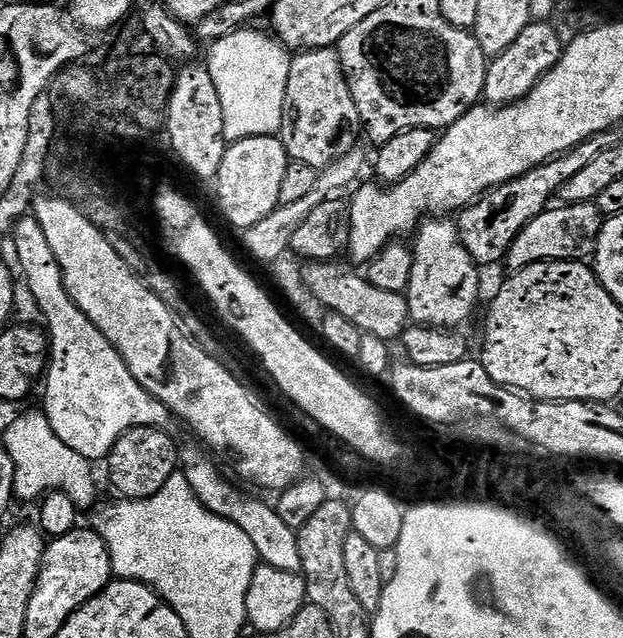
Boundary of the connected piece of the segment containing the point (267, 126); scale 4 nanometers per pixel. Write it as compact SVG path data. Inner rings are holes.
M255 29L234 31L210 44L205 60L213 85L217 85L217 97L221 97L228 144L249 137L278 136L283 130L285 85L289 85L292 56L278 38L251 30Z

